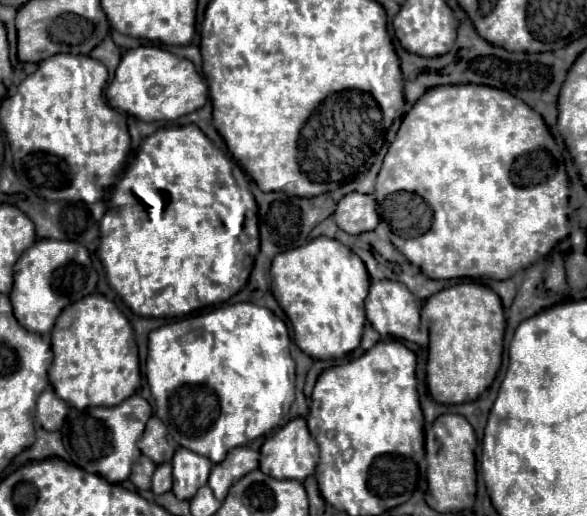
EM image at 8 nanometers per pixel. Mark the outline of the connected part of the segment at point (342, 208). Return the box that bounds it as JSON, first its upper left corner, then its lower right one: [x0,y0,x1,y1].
[334,193,380,235]

